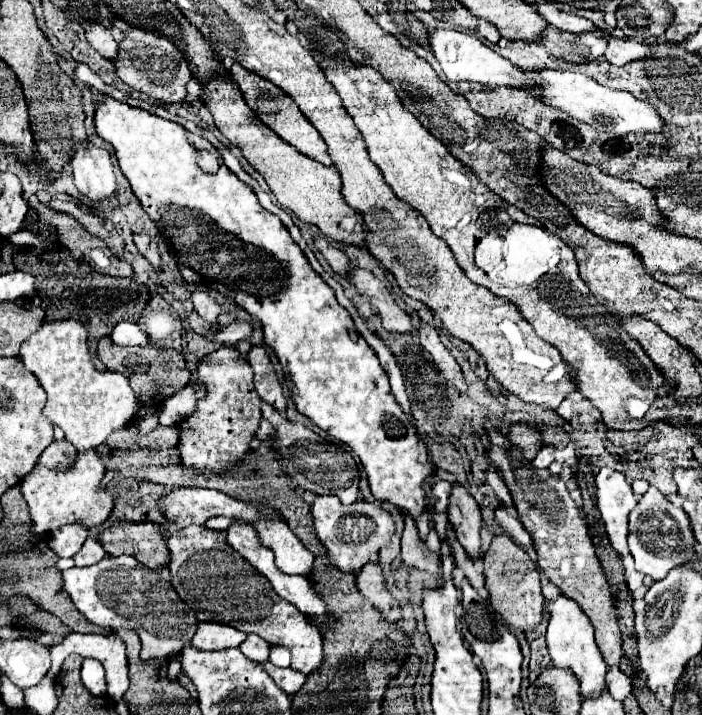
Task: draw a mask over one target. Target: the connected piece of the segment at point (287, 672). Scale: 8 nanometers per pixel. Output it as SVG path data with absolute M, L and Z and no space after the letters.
M265 662L263 668L269 672L269 676L275 680L275 684L285 690L287 696L293 696L299 692L299 688L305 684L305 674L293 670L293 668L277 668L271 662Z

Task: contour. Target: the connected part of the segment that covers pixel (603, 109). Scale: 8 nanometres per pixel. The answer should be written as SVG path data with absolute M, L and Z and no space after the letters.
M535 70L533 72L533 86L531 94L567 116L581 120L595 130L607 130L615 134L631 134L631 132L657 132L665 126L661 116L655 112L655 108L649 102L641 102L633 98L629 92L613 90L607 86L597 84L591 76L581 72L557 72L557 70Z

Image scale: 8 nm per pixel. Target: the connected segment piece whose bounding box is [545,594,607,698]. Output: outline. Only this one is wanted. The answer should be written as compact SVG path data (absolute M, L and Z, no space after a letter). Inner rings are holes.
M559 596L553 602L545 604L549 610L549 628L547 628L547 650L551 656L553 666L557 668L569 668L577 680L581 682L581 698L597 698L605 690L605 672L607 664L603 662L603 656L595 644L593 626L589 618L581 612L575 600L569 600L567 596Z

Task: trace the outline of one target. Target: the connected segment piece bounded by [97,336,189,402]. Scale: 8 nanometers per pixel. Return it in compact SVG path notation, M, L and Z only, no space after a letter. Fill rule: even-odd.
M101 338L99 340L99 360L107 366L107 370L111 372L119 372L123 376L127 376L129 386L133 388L137 400L141 402L149 402L155 396L155 382L159 382L163 386L161 390L161 400L167 400L177 388L181 388L181 384L185 384L185 380L189 380L189 370L185 366L185 358L181 352L169 348L155 348L155 346L119 346L115 342L111 342L111 338Z

